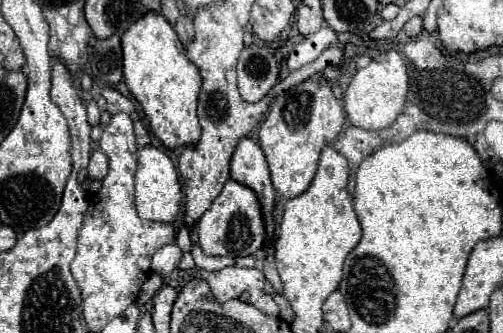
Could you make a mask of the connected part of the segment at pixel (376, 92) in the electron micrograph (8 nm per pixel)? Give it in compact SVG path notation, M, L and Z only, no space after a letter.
M396 50L376 54L366 68L360 68L344 94L344 110L348 120L364 130L388 128L404 108L408 92L408 70L402 56Z

